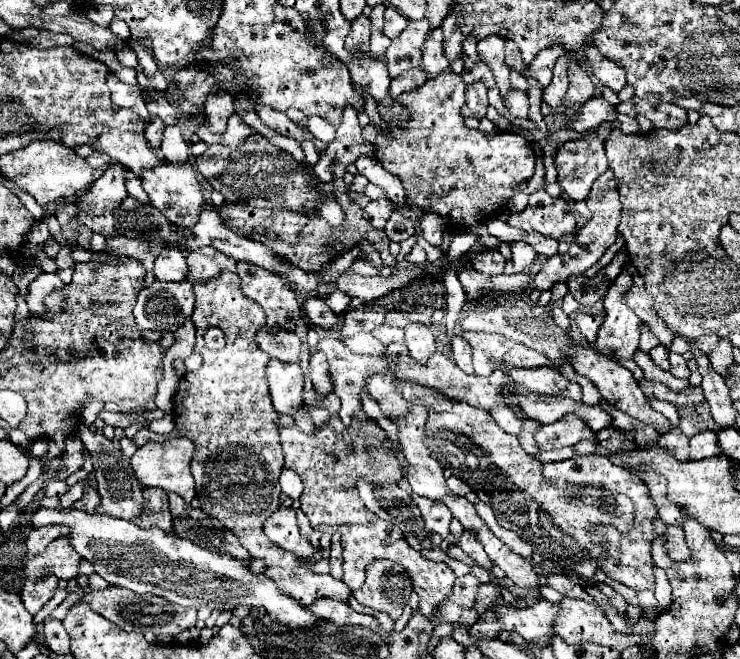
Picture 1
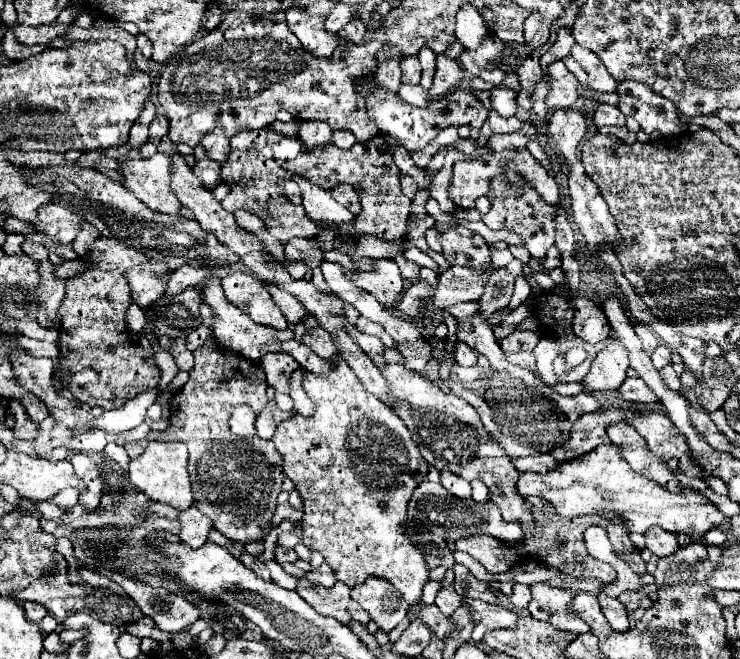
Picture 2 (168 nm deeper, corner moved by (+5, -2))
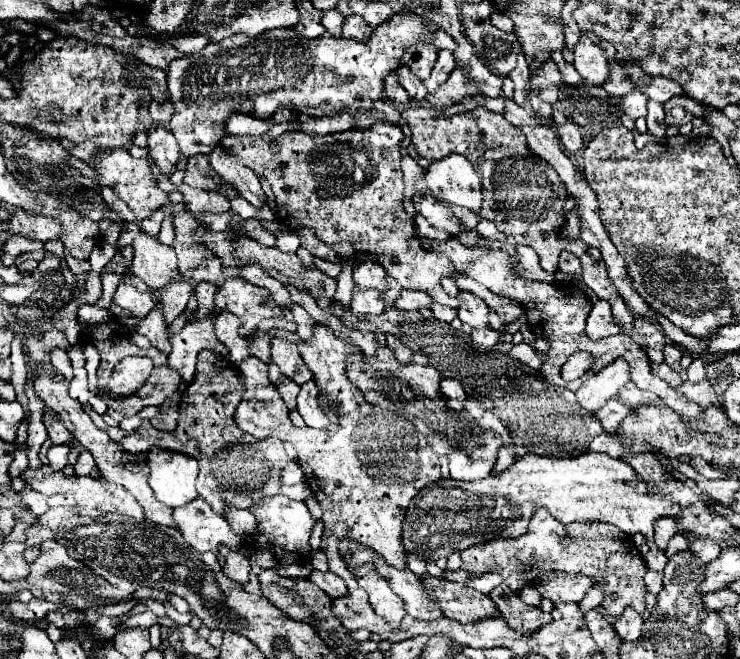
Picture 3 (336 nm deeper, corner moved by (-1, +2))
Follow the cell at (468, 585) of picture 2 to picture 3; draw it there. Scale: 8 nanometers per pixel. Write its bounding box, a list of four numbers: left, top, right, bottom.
[490,584,552,632]

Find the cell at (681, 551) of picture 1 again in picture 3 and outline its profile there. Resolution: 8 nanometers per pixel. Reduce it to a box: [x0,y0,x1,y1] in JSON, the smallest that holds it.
[654,516,678,550]

